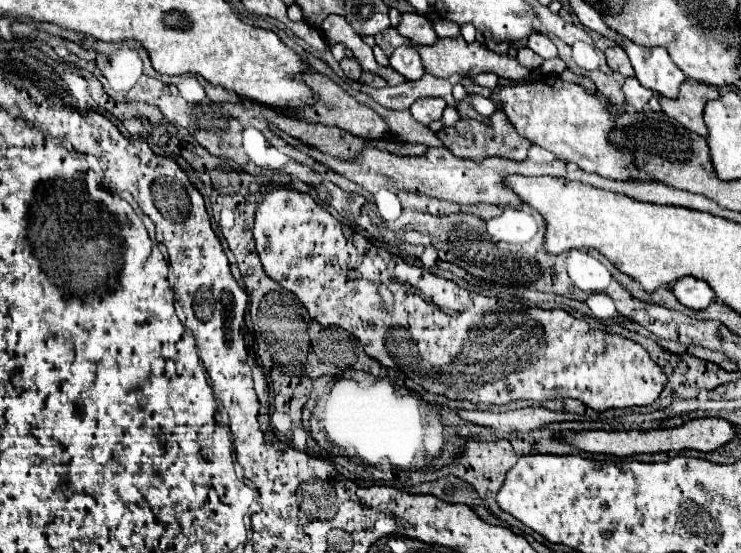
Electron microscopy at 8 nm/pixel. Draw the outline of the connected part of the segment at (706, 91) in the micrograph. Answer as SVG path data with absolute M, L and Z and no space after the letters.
M686 80L680 86L678 98L660 96L660 106L672 120L678 120L684 128L688 128L700 136L706 136L708 128L702 120L702 110L704 110L704 104L708 100L718 98L718 96L720 94L714 86Z

